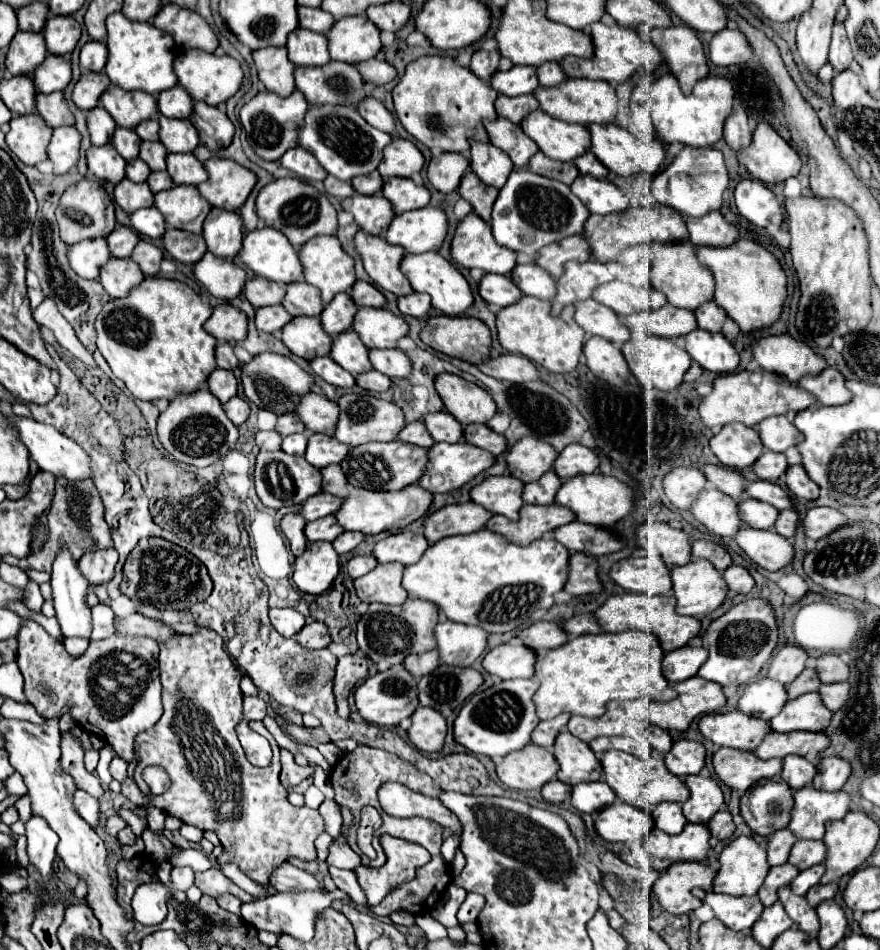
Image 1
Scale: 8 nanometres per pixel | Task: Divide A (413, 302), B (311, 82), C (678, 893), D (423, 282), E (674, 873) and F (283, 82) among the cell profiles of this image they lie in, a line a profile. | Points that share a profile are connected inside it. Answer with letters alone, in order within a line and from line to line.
A
B
C E
D
F

